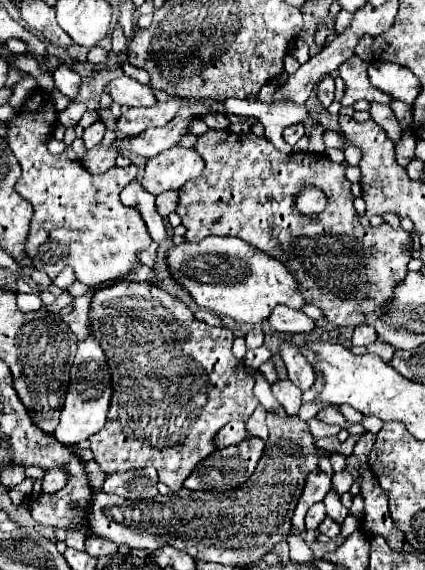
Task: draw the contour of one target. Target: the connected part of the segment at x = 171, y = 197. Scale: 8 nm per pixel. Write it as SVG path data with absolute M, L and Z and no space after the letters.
M167 191L157 195L157 211L159 215L165 219L169 213L173 213L177 207L177 193L175 191Z

